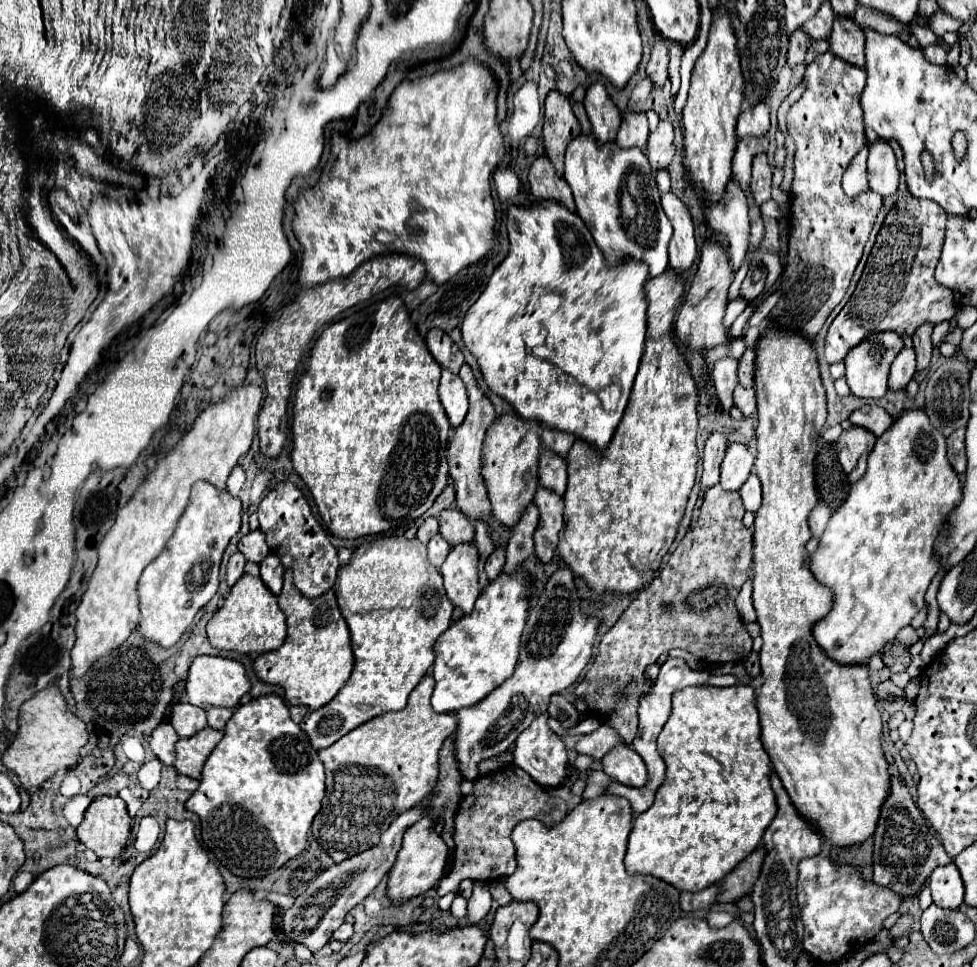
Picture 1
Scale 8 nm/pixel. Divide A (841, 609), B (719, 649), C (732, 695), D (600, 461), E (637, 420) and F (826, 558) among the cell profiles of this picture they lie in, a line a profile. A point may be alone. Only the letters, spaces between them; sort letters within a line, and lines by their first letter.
A F
B
C
D E

